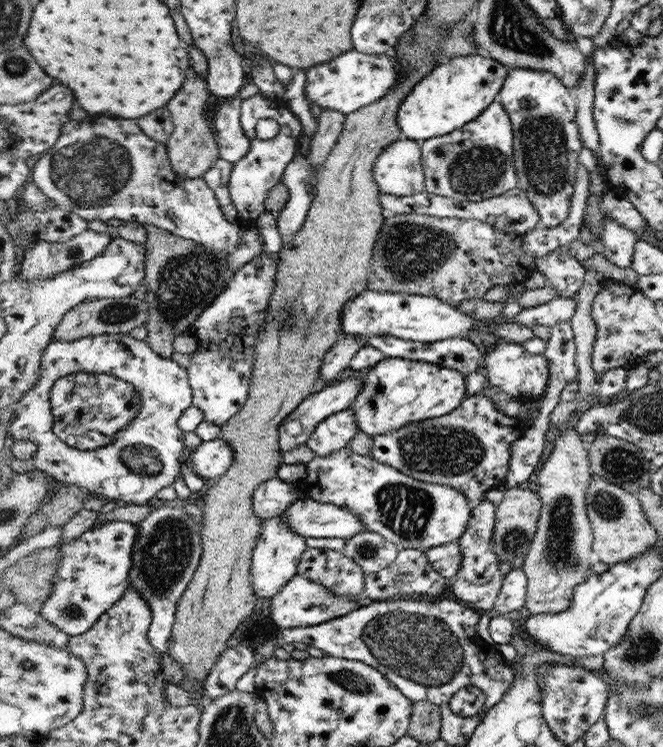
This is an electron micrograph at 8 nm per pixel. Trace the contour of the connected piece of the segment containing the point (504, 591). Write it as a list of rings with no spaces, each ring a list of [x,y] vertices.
[[[513,568],[503,578],[497,602],[494,602],[491,610],[482,612],[483,614],[480,616],[480,623],[477,626],[480,636],[492,643],[493,640],[488,630],[490,620],[501,615],[505,616],[512,611],[520,611],[521,607],[525,605],[526,597],[527,577],[521,568]]]

